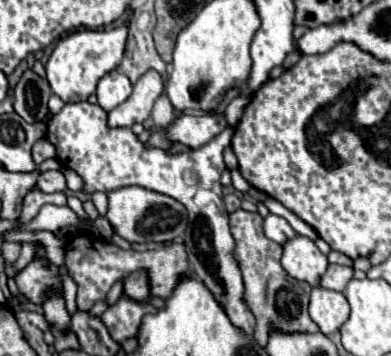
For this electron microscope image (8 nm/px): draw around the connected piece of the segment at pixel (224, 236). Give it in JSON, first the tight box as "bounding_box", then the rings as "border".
{"bounding_box":[46,101,256,337],"border":[[[88,101],[66,103],[62,111],[52,117],[46,131],[46,137],[56,147],[58,161],[64,167],[68,165],[82,177],[84,193],[110,193],[120,187],[138,185],[180,201],[188,211],[184,245],[188,263],[196,273],[196,279],[204,283],[204,287],[214,295],[232,325],[240,329],[246,337],[254,337],[256,319],[244,301],[244,281],[238,261],[234,257],[234,239],[230,235],[230,223],[224,209],[220,185],[220,175],[226,171],[222,155],[224,149],[230,147],[232,135],[234,129],[226,127],[216,139],[212,139],[204,147],[172,155],[164,149],[148,147],[132,133],[132,129],[108,127],[106,111],[100,105],[92,105]]]}

